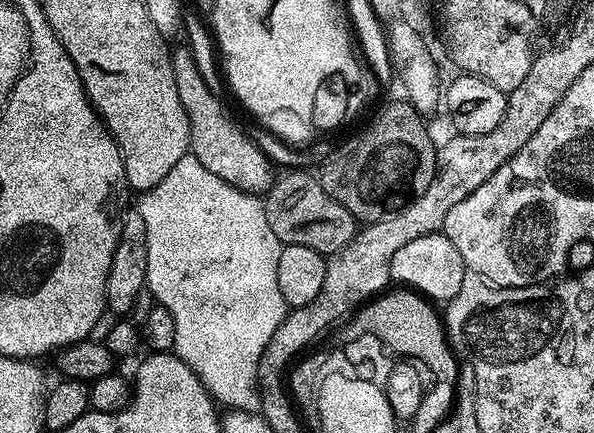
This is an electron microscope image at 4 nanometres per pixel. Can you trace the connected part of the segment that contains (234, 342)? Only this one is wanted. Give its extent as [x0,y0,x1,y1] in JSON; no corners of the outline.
[135,154,287,412]

